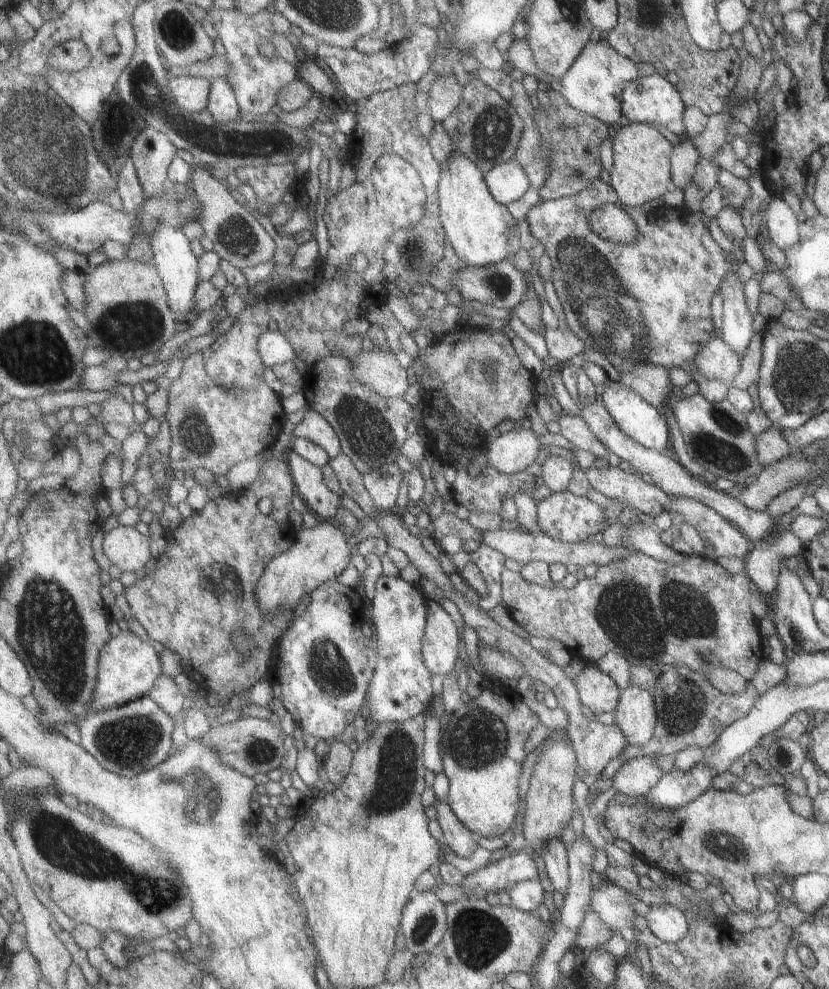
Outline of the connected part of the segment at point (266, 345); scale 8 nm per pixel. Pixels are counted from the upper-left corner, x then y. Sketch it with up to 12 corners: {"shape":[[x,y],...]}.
{"shape":[[277,327],[258,340],[265,364],[297,360],[294,344]]}

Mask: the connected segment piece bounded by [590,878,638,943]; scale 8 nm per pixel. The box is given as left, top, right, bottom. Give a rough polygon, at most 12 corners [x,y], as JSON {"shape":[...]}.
{"shape":[[603,878],[590,894],[597,913],[628,943],[637,896]]}

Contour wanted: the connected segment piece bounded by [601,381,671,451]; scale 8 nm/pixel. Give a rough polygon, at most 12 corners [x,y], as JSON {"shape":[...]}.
{"shape":[[619,381],[601,395],[619,428],[650,449],[670,448],[663,409]]}

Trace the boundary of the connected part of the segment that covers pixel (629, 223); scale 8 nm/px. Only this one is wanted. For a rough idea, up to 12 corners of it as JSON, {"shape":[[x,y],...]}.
{"shape":[[613,203],[591,211],[599,236],[633,243],[640,234],[632,216]]}

